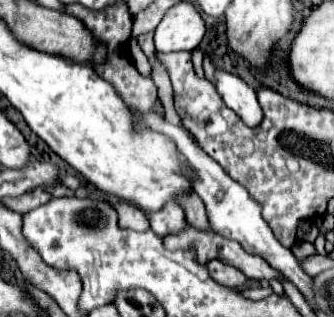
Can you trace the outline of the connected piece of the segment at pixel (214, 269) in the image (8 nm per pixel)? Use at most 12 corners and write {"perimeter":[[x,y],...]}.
{"perimeter":[[208,261],[210,277],[226,287],[240,287],[246,277],[222,261]]}

